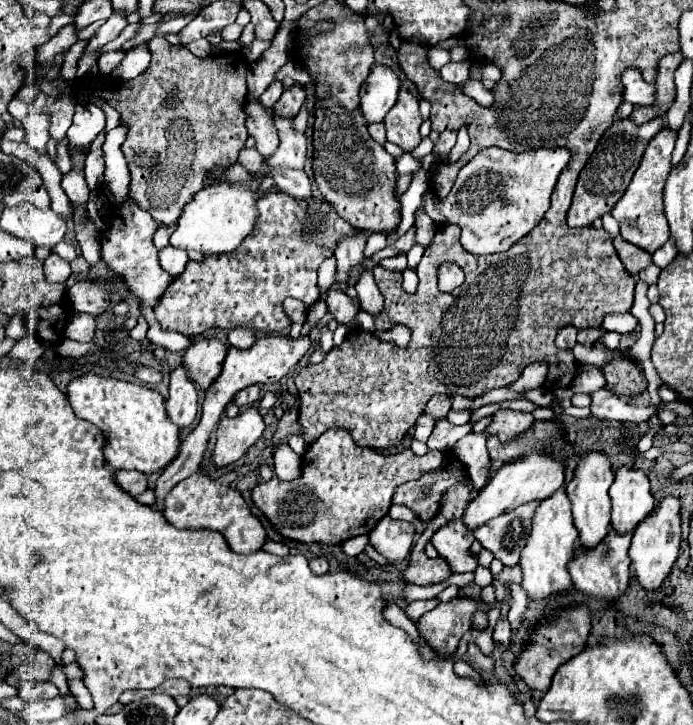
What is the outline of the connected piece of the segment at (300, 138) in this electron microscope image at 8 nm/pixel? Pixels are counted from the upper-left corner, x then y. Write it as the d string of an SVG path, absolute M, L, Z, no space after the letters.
M274 114L274 122L278 128L280 144L272 156L266 158L266 164L288 164L288 168L304 168L306 162L306 136L304 132L294 130L292 118L284 118Z

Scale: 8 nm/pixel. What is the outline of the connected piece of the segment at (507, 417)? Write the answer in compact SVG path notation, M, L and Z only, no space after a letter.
M498 410L484 432L486 436L498 436L502 444L508 444L514 442L526 430L530 430L532 424L534 424L534 416L530 412Z

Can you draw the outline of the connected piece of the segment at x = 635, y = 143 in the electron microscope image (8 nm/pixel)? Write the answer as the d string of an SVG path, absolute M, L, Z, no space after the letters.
M618 118L614 120L614 124L608 128L608 132L604 132L600 144L596 146L594 154L590 156L590 160L586 162L586 166L582 168L582 172L578 176L572 206L570 206L568 216L566 216L566 224L570 228L590 226L596 218L600 218L602 214L606 214L614 208L614 204L626 192L626 188L632 180L632 174L636 172L646 144L652 140L652 136L662 126L664 126L662 118L650 120L648 124L642 124L640 128L636 124L632 124L630 118L628 120L618 120Z

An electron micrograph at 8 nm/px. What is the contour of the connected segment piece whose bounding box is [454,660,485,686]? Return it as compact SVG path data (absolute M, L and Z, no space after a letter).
M463 660L456 661L454 664L454 671L459 676L474 678L475 680L477 680L480 686L482 686L482 684L485 684L485 681L481 677L481 675L477 671L475 671L471 667L471 665L466 661L463 661Z

